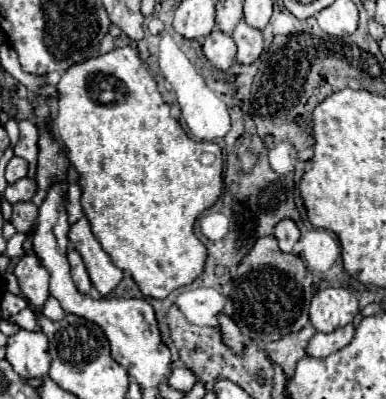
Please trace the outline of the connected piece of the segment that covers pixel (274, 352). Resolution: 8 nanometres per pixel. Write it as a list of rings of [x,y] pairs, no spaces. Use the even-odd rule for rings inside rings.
[[[307,323],[301,331],[289,333],[285,337],[281,337],[279,341],[271,341],[265,345],[265,351],[271,359],[271,363],[281,365],[287,379],[293,377],[297,361],[305,357],[305,345],[313,335],[315,335],[315,329],[311,323]]]

